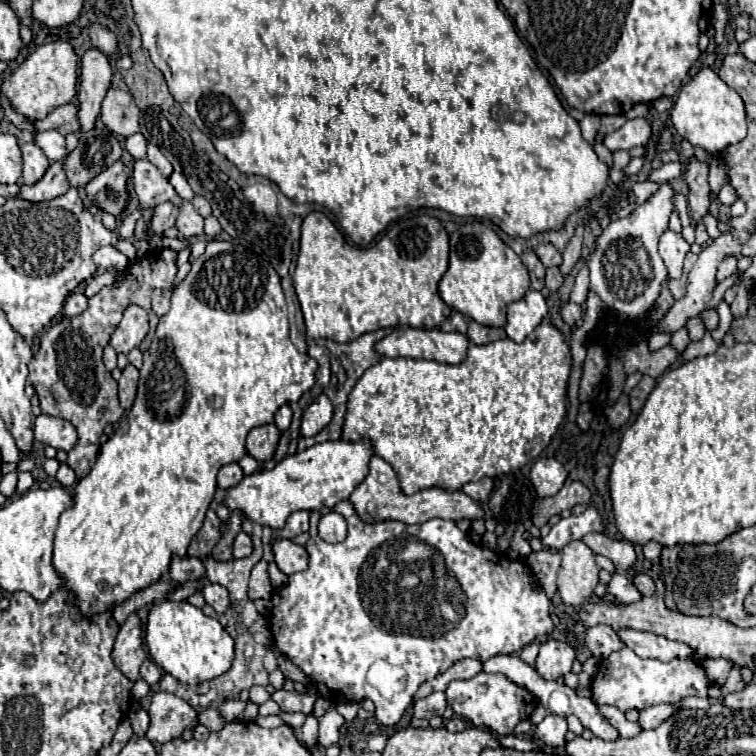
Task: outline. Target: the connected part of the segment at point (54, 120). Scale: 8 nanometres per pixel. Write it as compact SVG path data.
M61 105L53 113L49 113L43 121L35 123L35 131L59 131L61 135L67 133L77 133L79 123L77 123L77 107L75 105Z

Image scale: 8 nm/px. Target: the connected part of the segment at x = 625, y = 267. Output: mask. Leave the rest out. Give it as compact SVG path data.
M663 183L661 189L643 205L639 205L629 217L609 223L601 237L595 253L589 259L591 289L599 293L603 303L627 319L643 319L651 311L653 303L663 291L663 281L669 277L663 259L657 253L657 241L667 229L669 215L673 211L673 189Z

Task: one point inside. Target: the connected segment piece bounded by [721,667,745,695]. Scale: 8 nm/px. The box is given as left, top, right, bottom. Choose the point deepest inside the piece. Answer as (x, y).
(734, 682)

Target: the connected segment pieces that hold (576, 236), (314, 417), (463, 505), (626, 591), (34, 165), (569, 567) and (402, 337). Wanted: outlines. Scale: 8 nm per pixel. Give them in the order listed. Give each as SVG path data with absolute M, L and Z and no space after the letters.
M581 223L581 225L577 225L571 241L567 243L567 247L563 251L563 263L559 267L563 275L567 275L575 267L575 263L577 263L577 259L581 255L581 249L583 249L583 233L585 233L585 225Z
M319 395L315 399L315 403L311 403L307 407L307 411L303 413L303 419L301 419L301 437L317 435L321 429L327 427L331 417L333 417L331 401L327 399L327 395Z
M373 455L371 463L369 463L369 475L363 479L363 483L351 493L349 501L355 505L355 511L359 513L359 517L363 521L385 521L385 519L393 519L393 521L403 521L403 523L425 523L431 517L439 517L439 519L451 519L451 521L475 521L475 519L483 519L483 509L477 501L473 501L469 495L465 495L463 491L447 491L443 487L429 487L429 489L421 489L413 495L405 495L401 491L397 473L393 471L393 467L383 461L381 457Z
M613 573L609 585L607 585L607 591L611 595L615 595L617 603L619 605L629 605L629 603L637 603L641 601L641 593L637 593L635 585L631 581L625 581L625 573Z
M35 143L21 145L21 151L23 151L23 177L21 177L21 181L25 185L33 185L45 175L47 167L49 167L49 159Z
M569 541L561 549L563 561L557 573L557 589L565 605L581 605L599 583L595 553L583 541Z
M399 327L377 343L383 357L433 359L439 363L461 363L467 353L469 339L461 333L443 333L441 329Z

